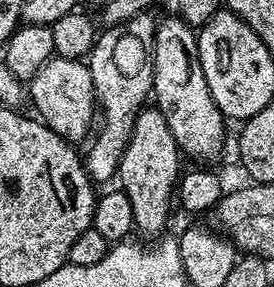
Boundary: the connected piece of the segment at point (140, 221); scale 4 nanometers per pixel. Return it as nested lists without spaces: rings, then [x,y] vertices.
[[[156,108],[139,110],[138,115],[134,117],[134,127],[130,130],[130,139],[122,153],[122,159],[118,165],[116,175],[117,181],[122,181],[119,182],[120,189],[128,196],[128,200],[132,200],[132,216],[139,235],[142,233],[158,236],[165,231],[162,229],[165,228],[166,221],[170,218],[170,202],[172,206],[172,199],[175,197],[180,177],[178,158],[180,159],[180,151],[172,132],[168,128],[168,124],[164,120],[164,116]]]

